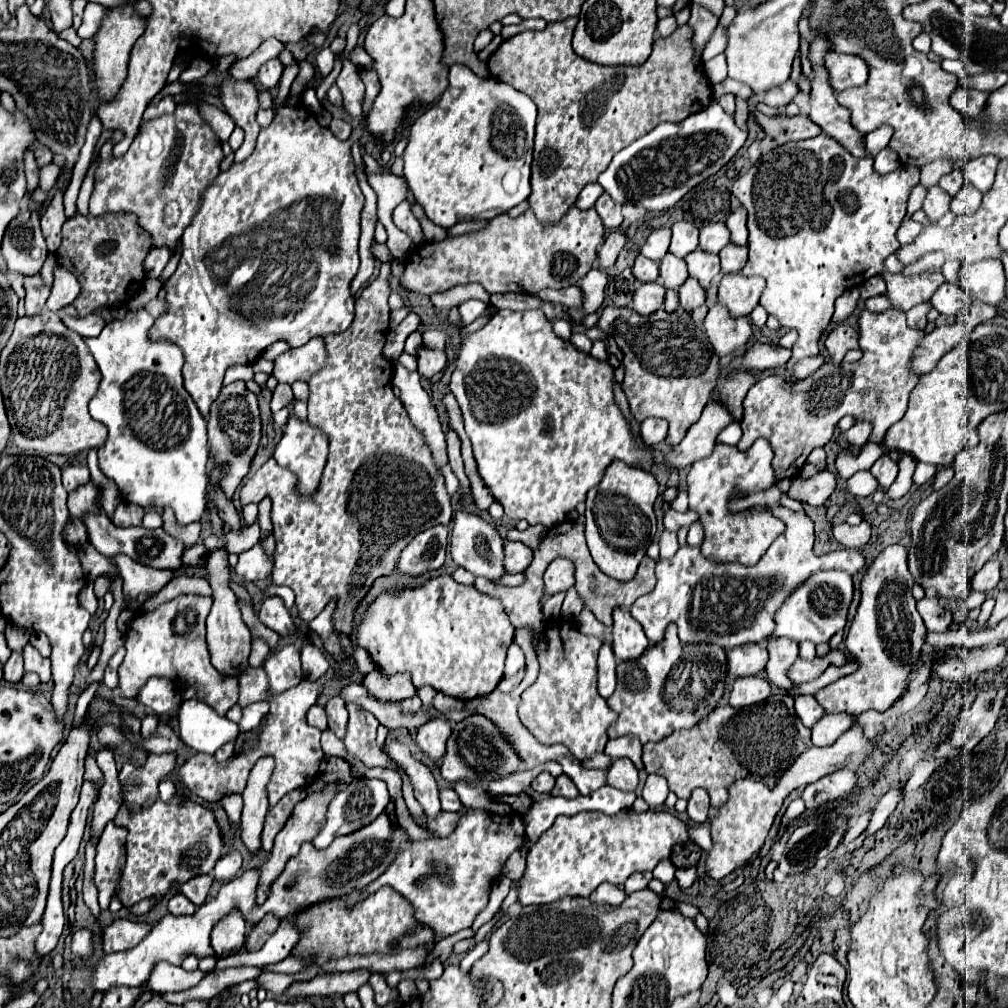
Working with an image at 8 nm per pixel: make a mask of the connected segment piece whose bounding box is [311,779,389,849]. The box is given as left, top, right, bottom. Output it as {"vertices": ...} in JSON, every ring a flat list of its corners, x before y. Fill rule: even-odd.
{"vertices":[[361,779,361,781,353,781,349,783,343,791,339,789,337,795,333,797,333,801,329,803,329,809,325,813,325,823,321,827,321,831,317,833,317,837,311,841,317,849,325,849,335,837,341,835,349,835,355,833,357,829,369,825,371,821,375,821,387,807,389,803,389,793,383,781,379,779]]}

